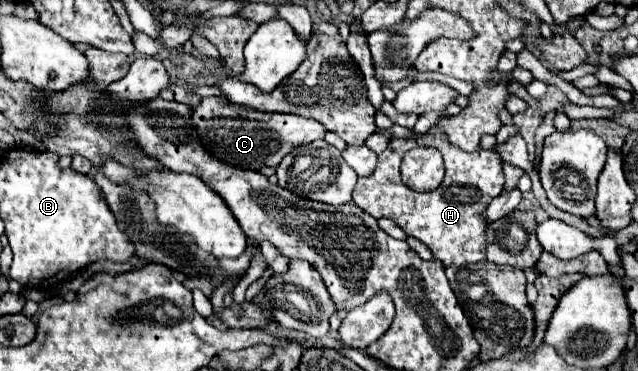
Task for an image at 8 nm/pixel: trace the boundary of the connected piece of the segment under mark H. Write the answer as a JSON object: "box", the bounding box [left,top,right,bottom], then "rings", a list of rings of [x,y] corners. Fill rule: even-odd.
{"box":[353,126,503,266],"rings":[[[431,126],[431,134],[415,138],[391,138],[387,150],[379,154],[375,172],[367,178],[359,178],[353,190],[353,202],[373,218],[391,218],[407,236],[415,236],[427,244],[433,258],[443,266],[467,266],[485,260],[485,208],[489,206],[489,200],[503,192],[503,186],[503,162],[495,150],[479,148],[477,152],[461,152],[461,148],[453,148],[453,144],[441,136],[437,126]],[[417,146],[433,146],[445,160],[443,184],[427,194],[409,190],[401,182],[399,174],[403,154]]]}

